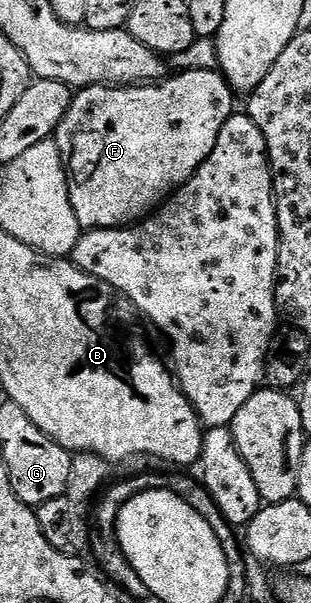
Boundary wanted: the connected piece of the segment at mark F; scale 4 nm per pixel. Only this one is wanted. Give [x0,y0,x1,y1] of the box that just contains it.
[56,71,236,230]

